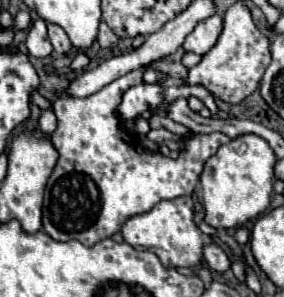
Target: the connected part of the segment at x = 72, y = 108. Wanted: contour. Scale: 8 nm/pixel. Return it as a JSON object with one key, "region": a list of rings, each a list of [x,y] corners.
{"region":[[[144,68],[132,70],[96,94],[86,98],[60,96],[54,102],[58,128],[50,136],[60,158],[46,186],[42,224],[44,232],[54,240],[78,240],[94,246],[98,240],[110,238],[120,226],[136,214],[152,210],[162,200],[190,196],[196,190],[200,172],[210,156],[230,138],[222,132],[190,134],[178,158],[150,152],[136,140],[124,122],[118,118],[118,106],[130,86],[142,82]]]}

